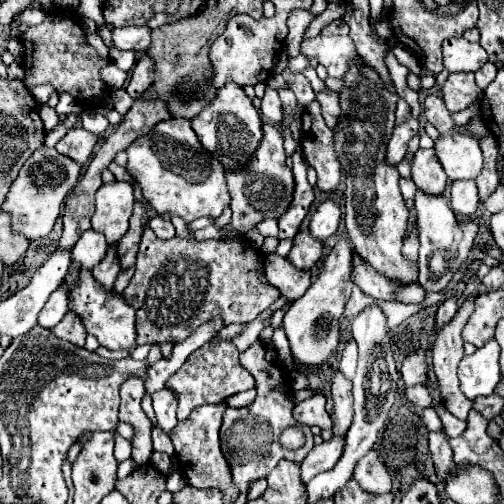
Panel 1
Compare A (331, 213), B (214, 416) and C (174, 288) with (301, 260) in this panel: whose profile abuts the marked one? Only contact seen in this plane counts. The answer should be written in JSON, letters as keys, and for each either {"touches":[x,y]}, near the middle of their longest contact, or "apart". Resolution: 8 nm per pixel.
{"A":{"touches":[315,237]},"B":"apart","C":"apart"}

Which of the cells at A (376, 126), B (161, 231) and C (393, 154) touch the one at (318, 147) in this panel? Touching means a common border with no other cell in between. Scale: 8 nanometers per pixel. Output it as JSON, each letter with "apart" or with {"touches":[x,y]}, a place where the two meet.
{"A":{"touches":[338,157]},"B":"apart","C":"apart"}

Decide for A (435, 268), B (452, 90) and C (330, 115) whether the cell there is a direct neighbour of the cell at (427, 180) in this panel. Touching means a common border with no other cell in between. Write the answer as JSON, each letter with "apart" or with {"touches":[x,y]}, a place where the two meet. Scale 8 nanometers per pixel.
{"A":{"touches":[428,193]},"B":"apart","C":"apart"}

